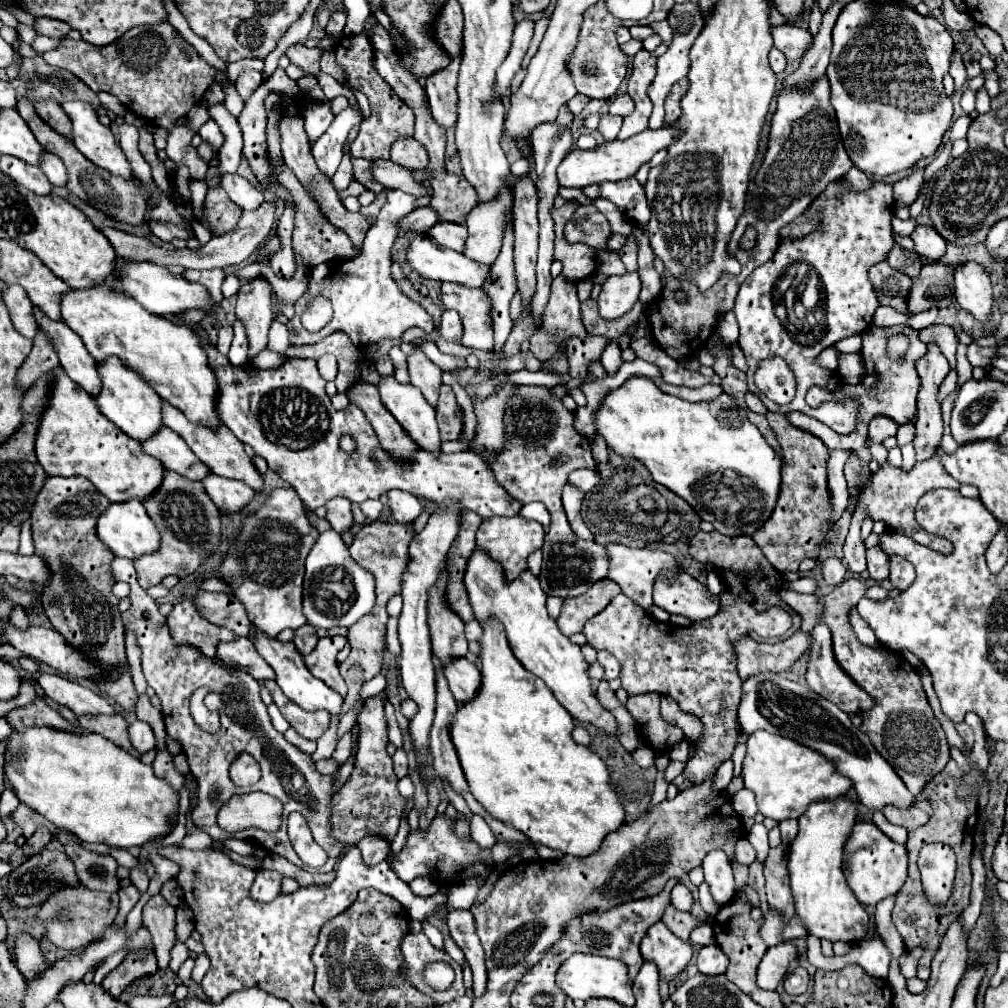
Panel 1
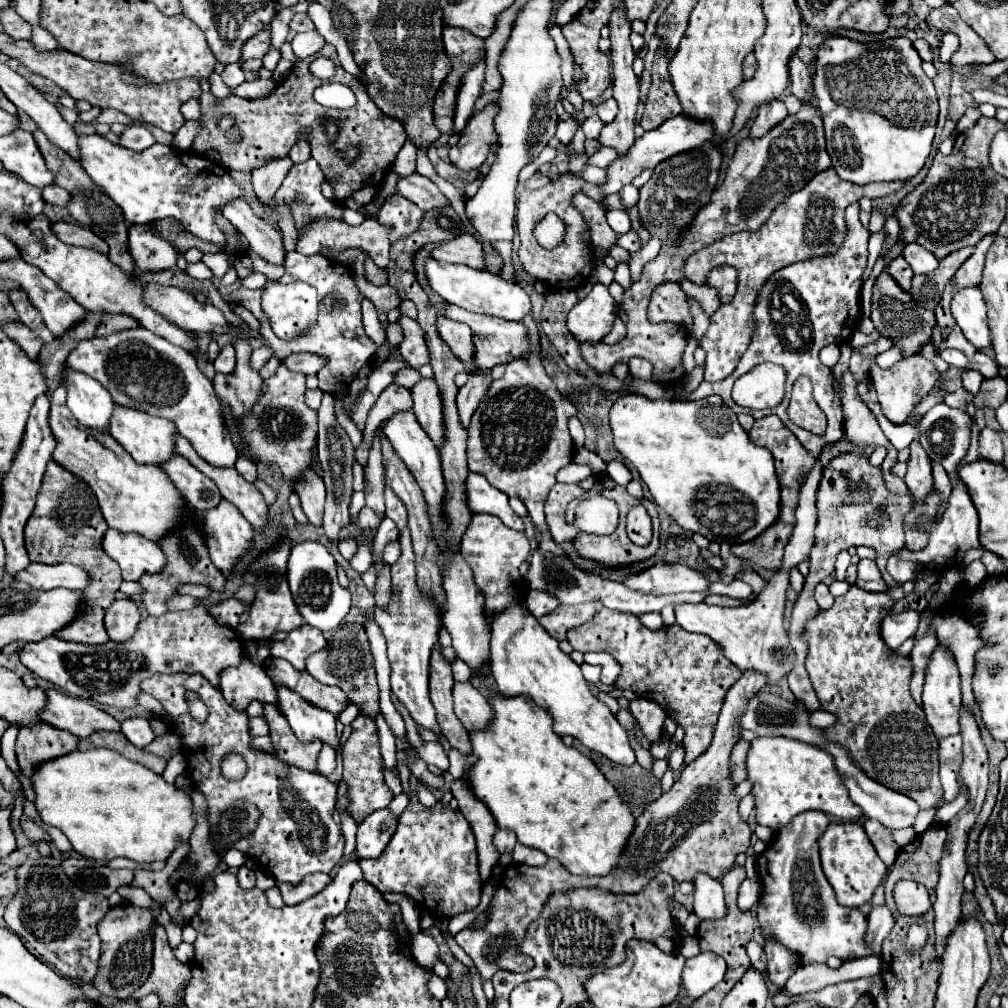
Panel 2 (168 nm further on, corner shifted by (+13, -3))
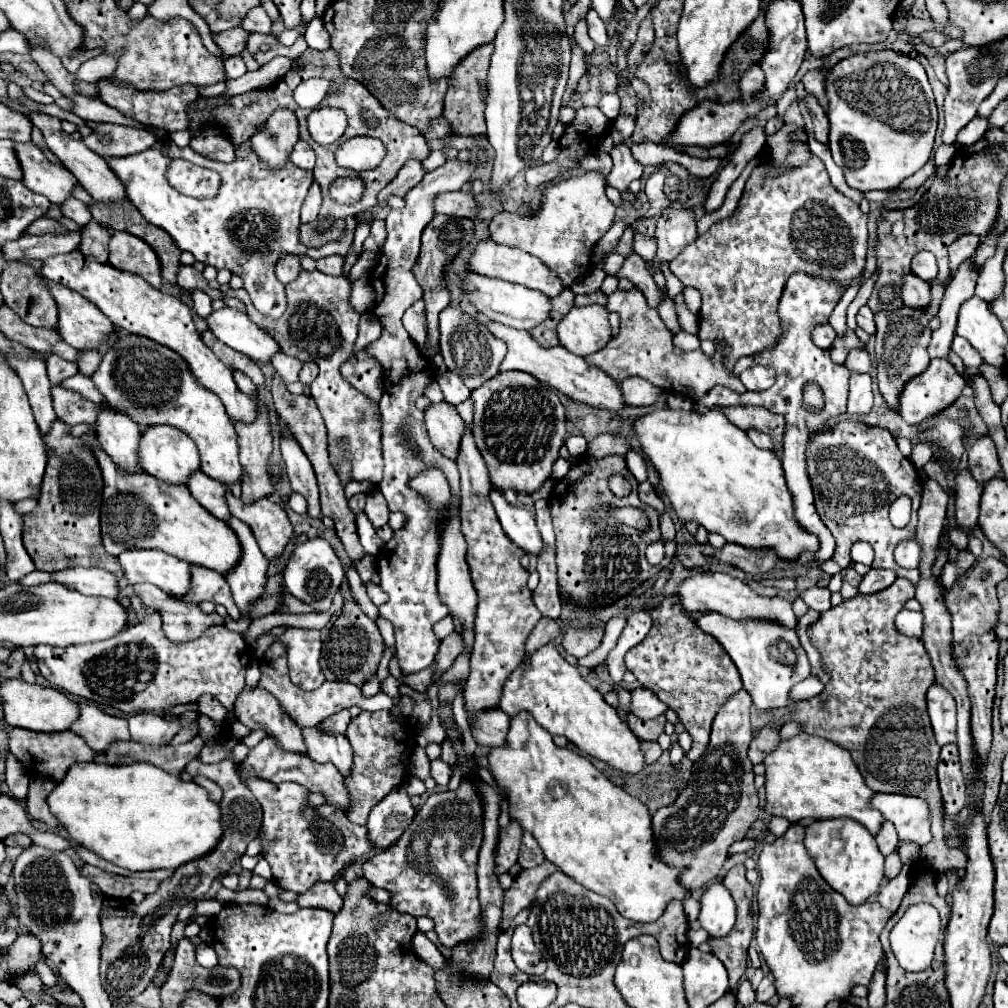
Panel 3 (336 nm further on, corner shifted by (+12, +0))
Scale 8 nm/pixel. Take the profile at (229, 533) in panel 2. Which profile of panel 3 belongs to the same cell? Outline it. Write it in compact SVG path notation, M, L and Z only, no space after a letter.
M230 518L228 526L236 532L240 544L242 544L242 558L234 570L226 574L226 582L230 584L234 602L240 610L242 616L248 616L254 602L258 602L264 596L264 586L266 586L266 570L268 570L268 560L262 556L250 528L236 518Z

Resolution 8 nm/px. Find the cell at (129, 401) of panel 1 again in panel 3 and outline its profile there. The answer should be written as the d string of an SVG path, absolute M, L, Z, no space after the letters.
M150 426L150 428L146 428L146 432L142 432L140 462L150 476L164 480L166 484L184 484L186 486L188 478L196 470L200 470L200 456L198 456L196 444L192 440L188 440L188 436L184 432L180 432L178 428L172 428L172 426Z

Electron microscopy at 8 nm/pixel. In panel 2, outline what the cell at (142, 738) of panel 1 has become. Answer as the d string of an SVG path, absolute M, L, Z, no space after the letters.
M133 717L133 719L127 719L121 723L121 733L125 733L125 737L135 745L135 747L145 747L153 741L153 731L149 727L149 721L147 719L141 719L141 717Z

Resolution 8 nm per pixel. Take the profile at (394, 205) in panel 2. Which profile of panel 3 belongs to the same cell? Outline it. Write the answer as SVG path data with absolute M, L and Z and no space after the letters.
M450 160L446 162L444 166L440 166L438 170L426 174L422 178L422 182L418 186L414 186L408 194L406 194L406 206L402 210L390 210L388 218L386 218L386 230L388 230L388 238L382 246L382 252L378 256L378 264L376 268L372 270L370 274L370 284L374 288L374 294L376 294L376 300L374 300L374 308L372 308L372 314L380 320L382 324L382 334L376 342L368 344L366 346L366 352L376 358L382 366L382 384L384 384L384 394L380 398L380 414L382 414L382 422L384 422L384 428L382 428L382 446L384 446L384 478L380 482L380 492L384 494L384 498L388 500L388 506L390 510L400 510L408 516L408 524L402 528L402 530L396 530L392 540L384 544L384 548L380 550L378 554L378 574L380 574L380 588L388 594L388 604L380 606L380 614L384 618L388 618L392 624L394 624L394 636L396 636L396 658L400 660L400 666L402 666L402 672L404 674L410 674L410 672L420 672L422 668L428 668L432 662L434 662L434 656L438 652L438 646L440 646L440 640L434 636L432 632L432 626L442 620L444 616L448 616L448 610L446 610L446 604L442 604L440 596L438 596L438 588L436 588L436 578L438 578L438 570L436 570L436 562L438 562L438 532L442 532L442 524L446 522L446 516L448 512L434 512L430 510L430 504L426 504L426 500L422 500L422 496L418 492L414 492L410 488L410 480L418 474L418 472L424 472L426 468L430 466L438 466L448 484L450 484L450 490L452 490L452 496L454 500L450 502L450 508L460 508L460 474L458 474L458 466L456 462L448 460L446 456L442 456L432 444L430 444L430 438L426 434L426 428L424 428L424 412L416 408L416 398L420 398L424 394L424 388L432 382L434 378L434 372L430 368L430 362L428 358L424 358L420 354L420 350L416 348L416 344L412 342L410 334L406 332L406 328L402 326L402 314L406 308L410 308L418 298L422 298L422 288L420 284L416 282L414 274L412 274L412 268L418 260L418 252L420 252L420 236L422 236L422 230L426 228L426 224L432 220L434 216L434 198L442 192L456 192L462 188L462 184L470 178L474 166L470 162L460 162L460 160Z

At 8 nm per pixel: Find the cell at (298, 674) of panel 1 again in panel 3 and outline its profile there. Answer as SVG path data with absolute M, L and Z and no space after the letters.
M316 726L302 730L308 756L320 764L334 764L342 776L350 776L352 770L352 746L344 734L324 734Z

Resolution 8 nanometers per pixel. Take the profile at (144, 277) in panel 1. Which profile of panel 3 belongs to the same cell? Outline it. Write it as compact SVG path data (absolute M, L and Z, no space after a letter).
M222 308L212 312L206 322L218 340L228 344L232 350L252 358L256 364L272 364L274 354L280 352L274 336L258 328L244 310Z

